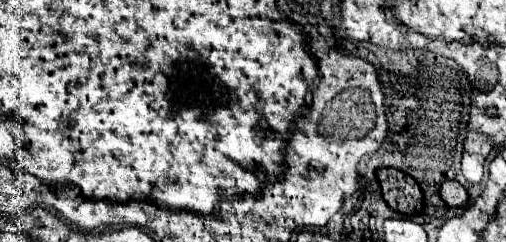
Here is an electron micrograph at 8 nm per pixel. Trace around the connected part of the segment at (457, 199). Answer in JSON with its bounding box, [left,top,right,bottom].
[439,180,469,208]

